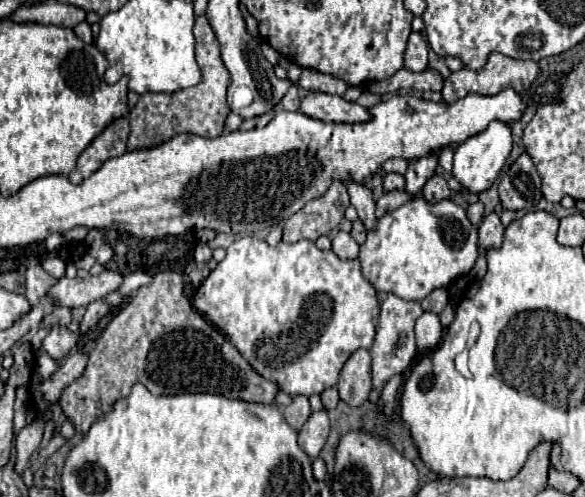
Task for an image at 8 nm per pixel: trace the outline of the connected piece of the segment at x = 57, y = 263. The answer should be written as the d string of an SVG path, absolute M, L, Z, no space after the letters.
M47 258L41 266L51 276L65 276L65 262L61 258Z

